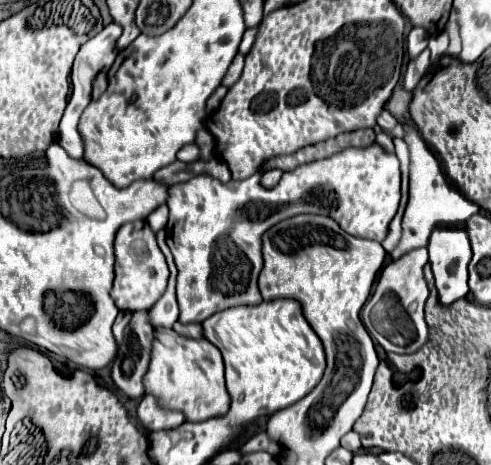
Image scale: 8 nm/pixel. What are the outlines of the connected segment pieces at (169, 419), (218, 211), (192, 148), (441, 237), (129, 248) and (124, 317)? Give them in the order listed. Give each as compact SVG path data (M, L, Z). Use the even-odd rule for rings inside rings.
M146 394L138 406L138 418L146 430L170 430L184 424L184 414L178 410L168 410L158 404L158 398Z
M372 144L368 148L346 148L330 158L324 158L324 160L318 160L318 162L310 162L310 164L304 164L304 166L298 166L296 170L290 170L290 172L284 172L280 182L272 188L272 190L266 190L260 186L260 174L256 172L254 176L246 178L246 180L230 180L226 184L218 182L216 178L210 178L206 174L200 174L200 176L194 176L192 180L188 182L182 182L182 184L174 184L170 188L170 196L168 196L168 208L170 208L170 220L168 220L168 226L166 226L166 242L174 254L174 262L176 262L176 268L178 268L178 284L176 284L176 294L178 294L178 306L180 306L180 322L182 324L190 324L190 322L204 322L208 316L216 314L216 312L222 312L226 308L232 308L232 306L240 306L240 304L260 304L262 302L262 296L258 292L258 284L256 284L256 278L262 270L262 234L272 228L274 224L286 220L286 218L292 218L292 216L298 216L298 214L322 214L322 216L330 216L334 218L342 230L346 230L348 234L352 236L360 236L360 238L370 238L370 240L378 240L382 242L388 234L388 224L392 222L396 210L398 210L398 204L400 204L400 168L398 168L398 158L396 154L388 154L384 152L378 144Z
M188 144L178 152L178 160L182 162L196 162L200 158L200 150L196 144Z
M436 228L430 234L430 266L434 272L438 298L452 304L468 294L468 262L472 258L470 240L462 228Z
M136 220L120 226L114 240L114 288L112 298L118 306L118 310L148 310L154 306L154 302L164 294L166 282L168 282L168 264L162 254L162 250L156 244L156 234L148 226L146 220Z
M120 312L120 314L118 314L118 318L116 318L116 322L114 322L114 326L112 326L118 346L121 346L122 342L124 342L125 328L128 326L128 322L130 322L130 312Z

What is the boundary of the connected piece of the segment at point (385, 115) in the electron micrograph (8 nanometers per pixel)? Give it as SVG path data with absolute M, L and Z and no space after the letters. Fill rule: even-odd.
M384 110L384 112L378 116L378 124L380 124L380 128L382 128L386 134L392 134L392 128L394 128L398 122L396 122L396 118L394 118L388 110Z

